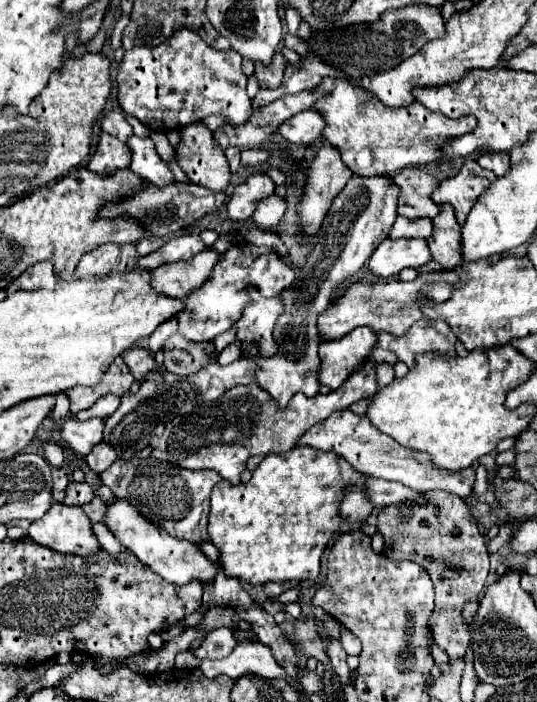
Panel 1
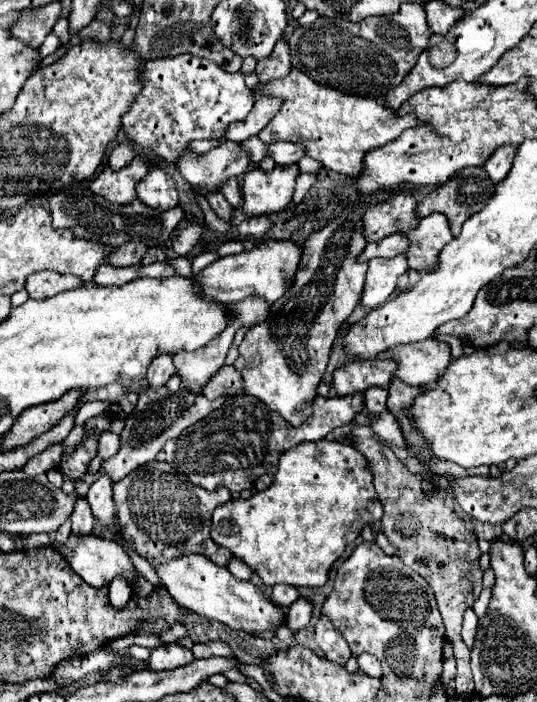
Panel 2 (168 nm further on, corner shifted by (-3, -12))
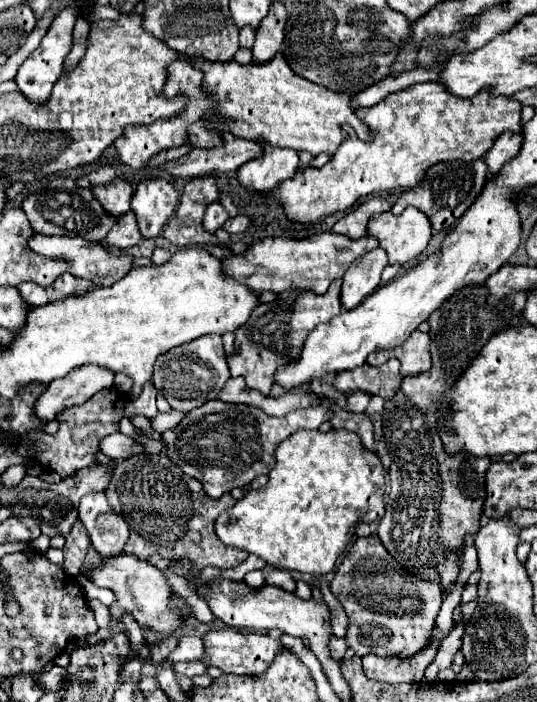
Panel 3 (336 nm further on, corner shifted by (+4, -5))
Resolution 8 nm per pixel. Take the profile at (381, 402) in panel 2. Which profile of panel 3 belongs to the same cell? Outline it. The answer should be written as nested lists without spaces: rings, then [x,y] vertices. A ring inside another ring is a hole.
[[[356,391],[356,393],[350,393],[350,395],[348,395],[346,407],[348,407],[348,411],[352,411],[352,413],[364,413],[368,401],[370,401],[370,395]]]

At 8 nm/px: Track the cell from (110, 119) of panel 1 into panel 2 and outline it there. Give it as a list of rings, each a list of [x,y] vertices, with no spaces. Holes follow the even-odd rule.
[[[119,144],[119,146],[113,148],[113,152],[109,156],[109,166],[113,170],[119,170],[119,168],[127,166],[133,160],[133,156],[135,156],[135,152],[133,152],[133,148],[129,144]]]

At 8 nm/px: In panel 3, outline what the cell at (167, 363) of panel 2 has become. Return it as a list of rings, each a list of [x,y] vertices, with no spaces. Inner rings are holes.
[[[148,381],[148,383],[144,385],[144,391],[142,391],[142,395],[140,395],[136,401],[130,401],[130,403],[126,405],[124,415],[126,415],[128,419],[132,419],[132,417],[136,417],[136,415],[144,415],[144,417],[152,419],[152,417],[158,415],[158,409],[156,409],[156,389],[154,389],[152,381]]]

